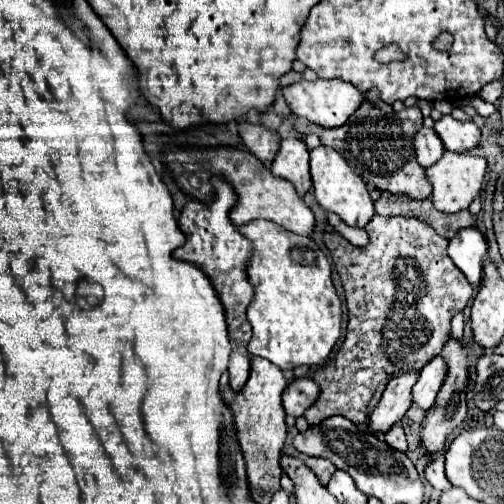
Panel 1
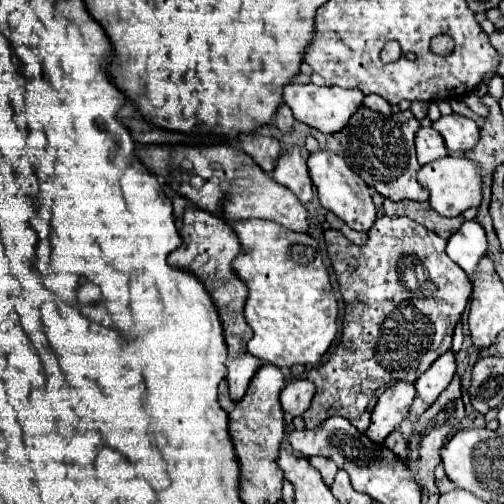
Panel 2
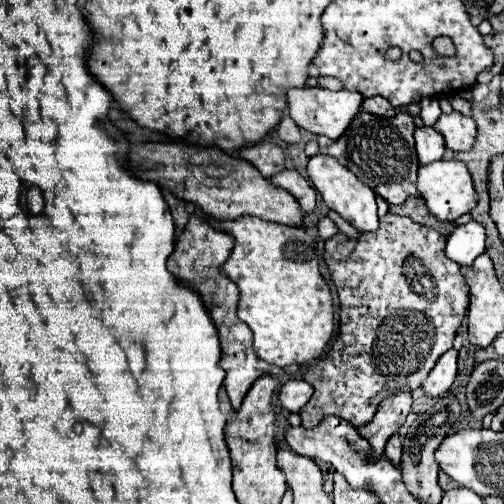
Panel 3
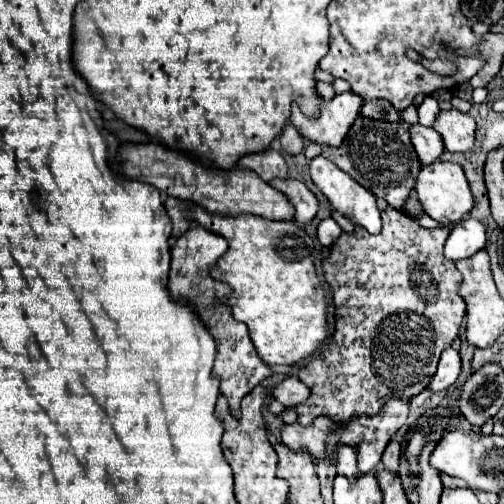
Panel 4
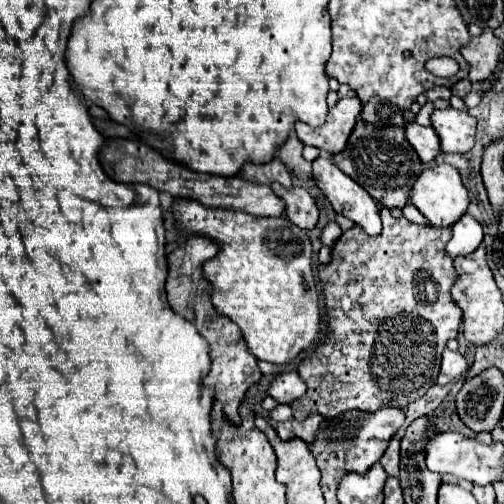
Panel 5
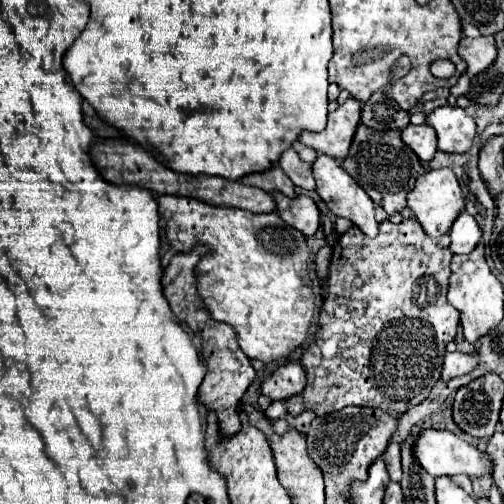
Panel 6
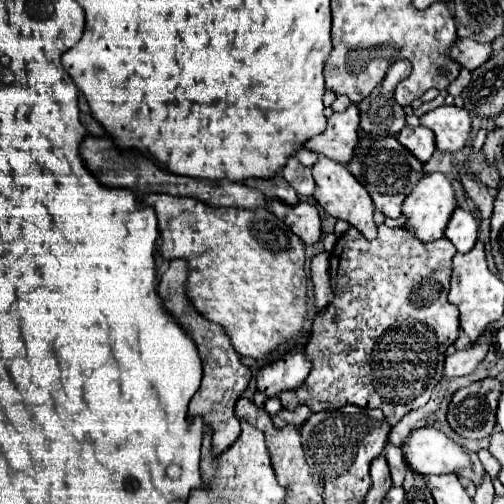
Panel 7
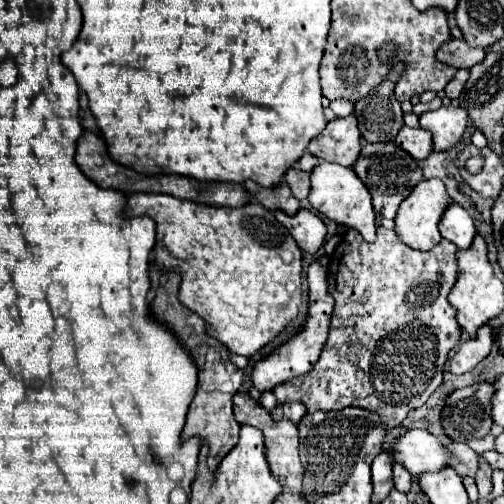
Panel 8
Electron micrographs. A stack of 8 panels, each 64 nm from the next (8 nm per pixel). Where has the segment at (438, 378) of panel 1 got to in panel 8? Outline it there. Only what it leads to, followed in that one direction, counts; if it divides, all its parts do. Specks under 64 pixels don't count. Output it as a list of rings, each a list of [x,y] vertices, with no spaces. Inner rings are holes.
[[[484,324],[484,328],[480,328],[476,338],[470,338],[464,344],[460,344],[456,356],[452,360],[448,360],[450,372],[452,374],[466,374],[466,372],[474,370],[474,366],[490,354],[492,344],[494,344],[492,328],[488,324]]]

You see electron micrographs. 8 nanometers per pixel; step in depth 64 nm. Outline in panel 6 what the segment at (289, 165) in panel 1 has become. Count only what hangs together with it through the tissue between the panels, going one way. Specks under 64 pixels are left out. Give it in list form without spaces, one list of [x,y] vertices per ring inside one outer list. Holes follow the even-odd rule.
[[[274,192],[272,198],[276,202],[278,216],[286,224],[296,228],[304,236],[314,236],[316,234],[316,230],[320,226],[320,212],[318,212],[318,206],[314,204],[314,200],[310,196],[288,198],[280,192]]]

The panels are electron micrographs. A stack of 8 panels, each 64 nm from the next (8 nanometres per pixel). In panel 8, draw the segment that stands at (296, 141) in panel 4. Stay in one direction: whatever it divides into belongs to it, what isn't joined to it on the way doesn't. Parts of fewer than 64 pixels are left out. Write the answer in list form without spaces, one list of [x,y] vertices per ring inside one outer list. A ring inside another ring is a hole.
[[[298,166],[290,168],[290,170],[286,172],[284,180],[286,180],[286,184],[290,186],[292,196],[296,196],[298,200],[304,200],[304,198],[308,196],[308,192],[310,192],[310,176],[308,176],[306,172],[302,172]]]

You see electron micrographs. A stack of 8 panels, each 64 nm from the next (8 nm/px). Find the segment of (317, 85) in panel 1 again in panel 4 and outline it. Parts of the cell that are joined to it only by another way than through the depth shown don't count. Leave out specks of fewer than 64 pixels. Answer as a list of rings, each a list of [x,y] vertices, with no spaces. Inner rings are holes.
[[[344,92],[322,102],[322,112],[316,120],[308,120],[298,106],[292,106],[292,124],[310,142],[340,146],[354,118],[360,114],[362,98],[354,92]]]

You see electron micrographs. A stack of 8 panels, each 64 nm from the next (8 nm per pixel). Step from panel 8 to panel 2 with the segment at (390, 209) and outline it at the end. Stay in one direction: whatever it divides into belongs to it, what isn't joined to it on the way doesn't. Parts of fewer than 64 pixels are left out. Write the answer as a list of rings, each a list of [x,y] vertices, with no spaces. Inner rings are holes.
[[[360,106],[342,132],[322,134],[318,130],[312,130],[312,136],[320,142],[320,150],[338,154],[370,188],[374,188],[384,198],[390,198],[394,202],[428,200],[428,192],[416,180],[420,164],[416,160],[414,136],[418,128],[420,122],[410,110],[400,112],[400,122],[386,122],[386,116]]]

